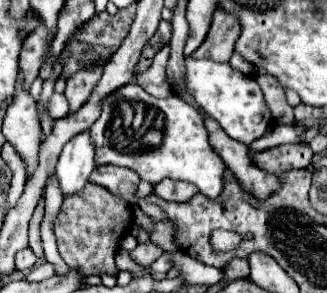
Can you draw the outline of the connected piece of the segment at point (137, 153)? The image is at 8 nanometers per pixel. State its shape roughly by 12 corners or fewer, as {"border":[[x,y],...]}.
{"border":[[127,84],[91,126],[97,166],[223,192],[225,162],[179,96]]}

